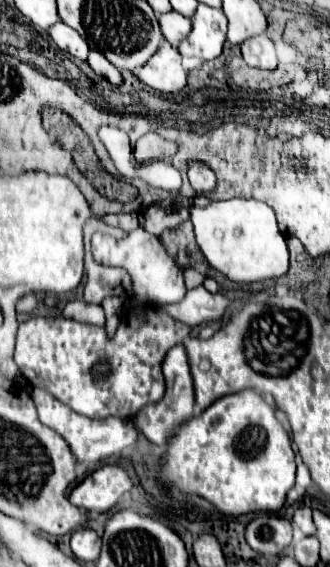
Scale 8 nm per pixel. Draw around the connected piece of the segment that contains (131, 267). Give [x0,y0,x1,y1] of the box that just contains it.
[93,227,185,305]

